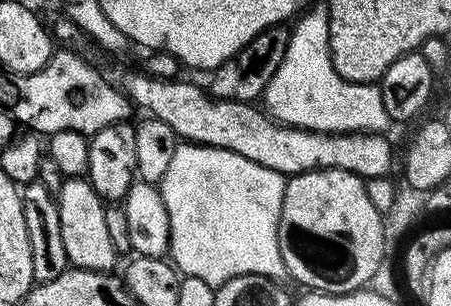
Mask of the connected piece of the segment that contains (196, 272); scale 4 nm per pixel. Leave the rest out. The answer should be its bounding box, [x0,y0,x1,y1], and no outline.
[160,148,287,288]

